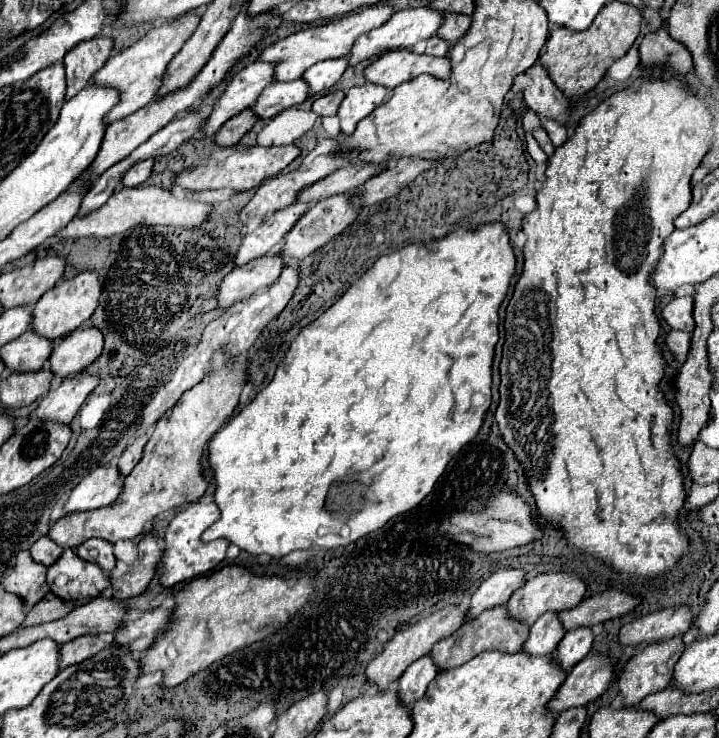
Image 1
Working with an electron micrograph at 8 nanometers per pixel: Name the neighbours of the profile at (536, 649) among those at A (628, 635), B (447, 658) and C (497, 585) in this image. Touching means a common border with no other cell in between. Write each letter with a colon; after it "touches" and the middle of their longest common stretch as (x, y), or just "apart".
A: apart
B: touches (526, 638)
C: apart

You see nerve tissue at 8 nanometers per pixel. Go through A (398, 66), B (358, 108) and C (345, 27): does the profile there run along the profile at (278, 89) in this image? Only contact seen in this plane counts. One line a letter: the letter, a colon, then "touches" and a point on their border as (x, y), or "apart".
A: apart
B: apart
C: touches (290, 80)

